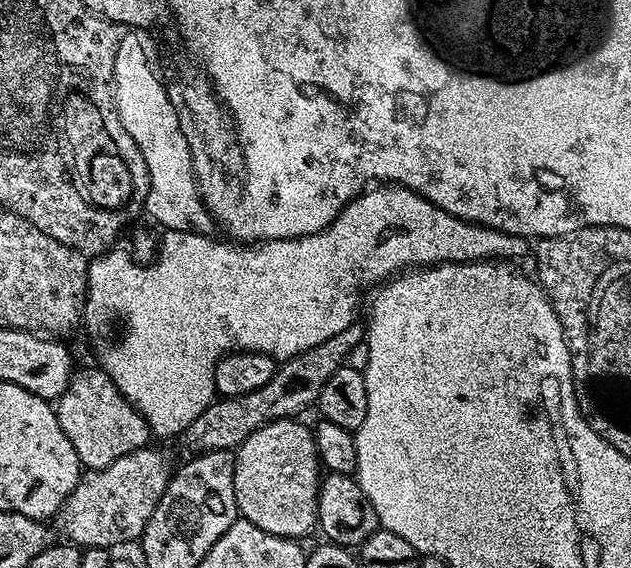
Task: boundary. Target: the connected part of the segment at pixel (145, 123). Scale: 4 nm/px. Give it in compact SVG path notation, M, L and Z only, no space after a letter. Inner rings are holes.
M122 36L119 43L119 51L115 55L115 67L113 68L113 100L117 106L117 114L131 139L135 139L135 147L143 155L147 163L147 175L149 176L149 194L145 200L144 212L150 213L161 224L162 230L174 229L184 233L212 234L215 229L213 216L209 213L197 191L197 177L193 174L193 160L191 159L191 147L187 147L187 139L179 127L179 115L175 115L175 107L165 90L164 80L153 74L149 66L149 57L145 54L145 45L137 37Z

